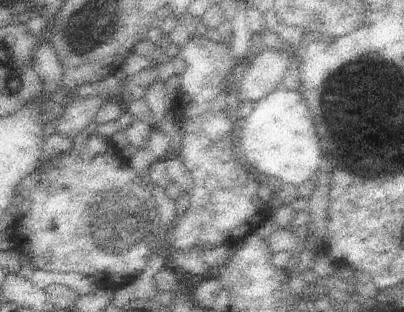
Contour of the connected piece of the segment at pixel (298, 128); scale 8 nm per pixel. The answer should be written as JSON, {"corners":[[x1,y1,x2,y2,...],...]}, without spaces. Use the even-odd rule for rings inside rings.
{"corners":[[278,88,268,96,260,98,254,110,244,118,242,126,236,128,234,138,242,146,248,162,268,176,274,176,282,185,294,185,303,190,319,182,323,175,324,150,316,134,314,118,298,91]]}

